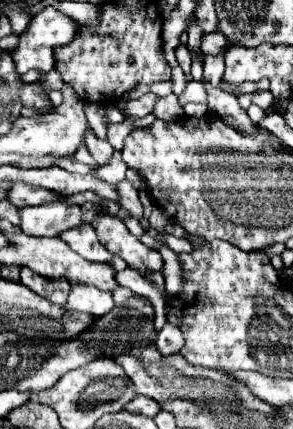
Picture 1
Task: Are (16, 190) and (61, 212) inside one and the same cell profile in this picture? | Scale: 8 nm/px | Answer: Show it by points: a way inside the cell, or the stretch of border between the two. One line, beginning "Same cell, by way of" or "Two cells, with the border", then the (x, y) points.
Two cells, with the border (20, 209), (29, 206), (40, 206), (41, 204), (46, 204), (49, 202), (61, 201)

